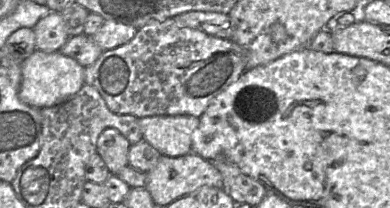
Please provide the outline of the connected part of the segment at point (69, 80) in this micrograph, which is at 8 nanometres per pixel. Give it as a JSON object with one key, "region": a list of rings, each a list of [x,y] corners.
{"region":[[[35,50],[22,61],[20,67],[21,84],[18,97],[23,103],[39,109],[64,103],[85,84],[85,68],[74,59],[63,55],[59,51],[47,53]]]}

